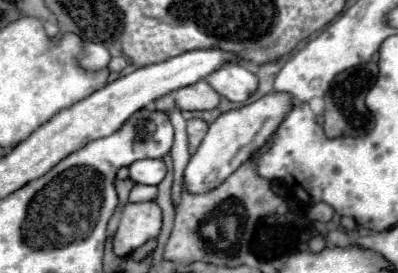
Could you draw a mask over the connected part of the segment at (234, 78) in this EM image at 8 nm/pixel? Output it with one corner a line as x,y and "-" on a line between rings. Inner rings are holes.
236,61
224,63
220,69
212,71
206,77
206,81
222,97
226,97
230,101
236,101
236,103
246,101
258,87
258,77
254,73
250,73
246,65
236,63

